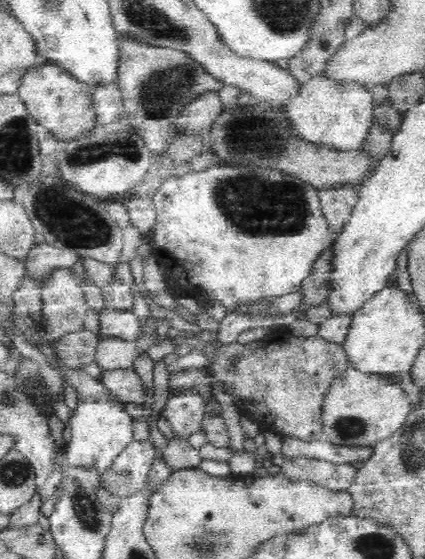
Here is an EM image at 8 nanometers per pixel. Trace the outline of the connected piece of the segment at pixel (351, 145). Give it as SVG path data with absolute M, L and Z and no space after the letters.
M325 68L309 75L309 80L302 84L301 95L287 101L287 104L289 106L285 108L294 119L294 126L302 138L347 150L358 149L365 138L376 101L367 84L334 78Z

